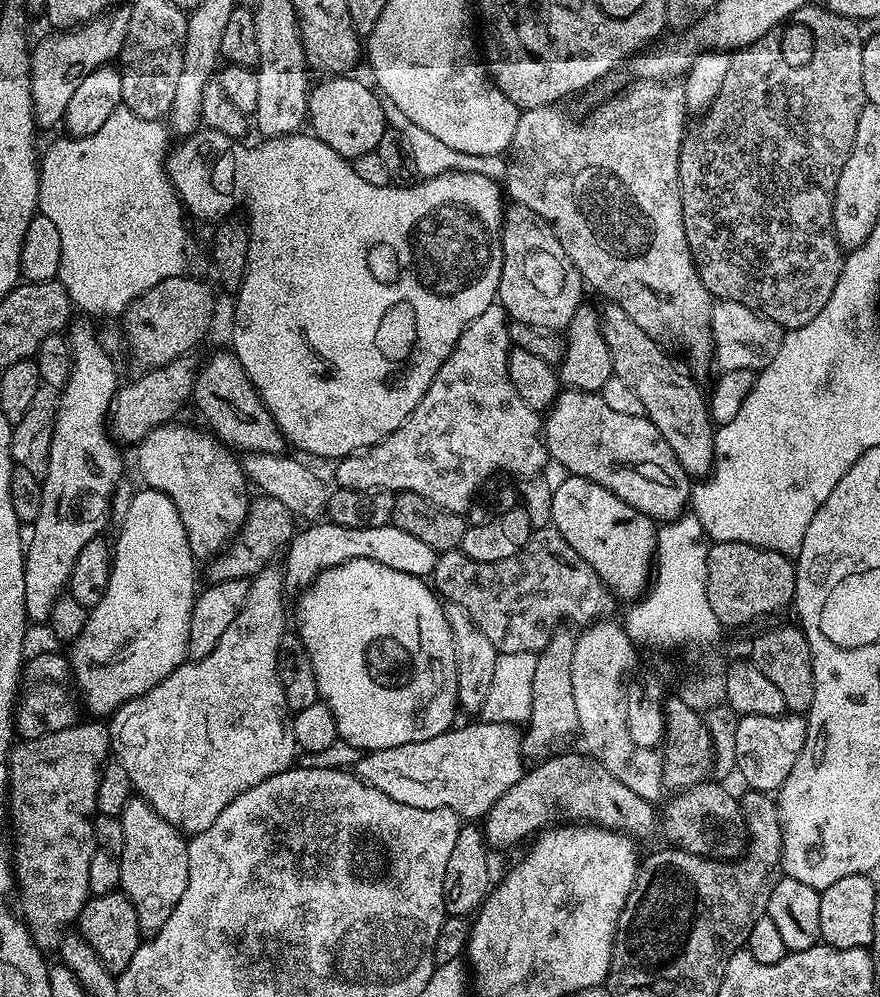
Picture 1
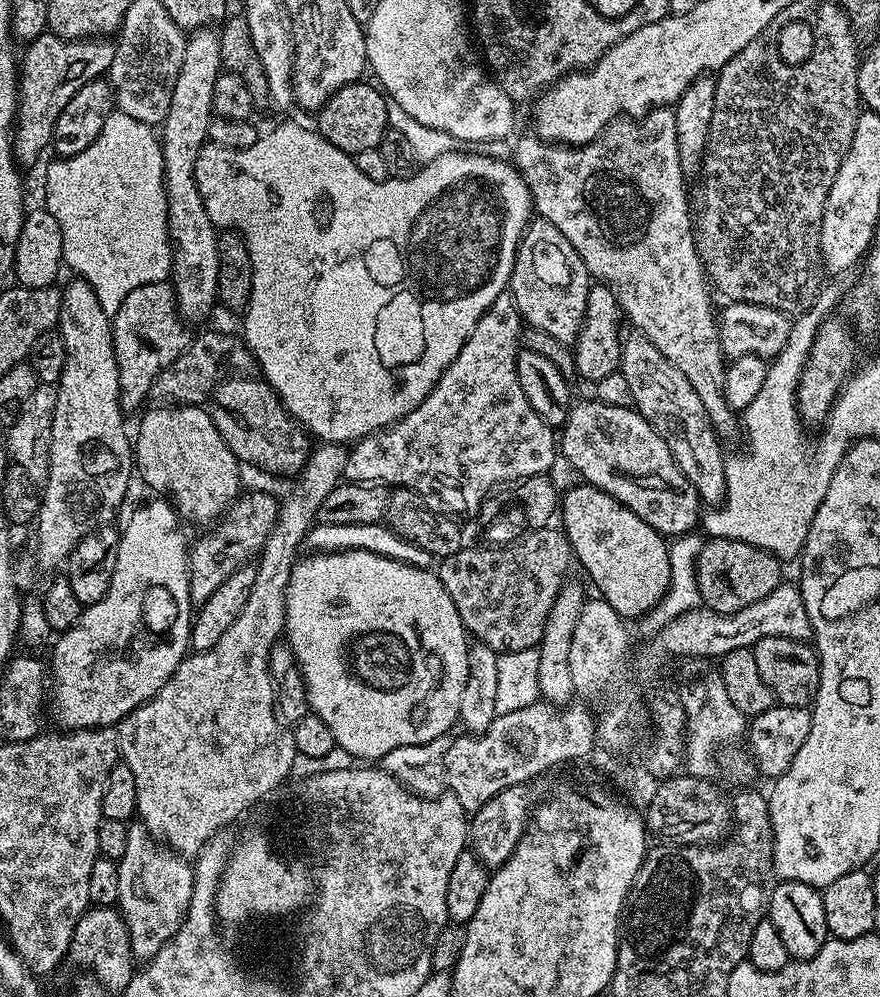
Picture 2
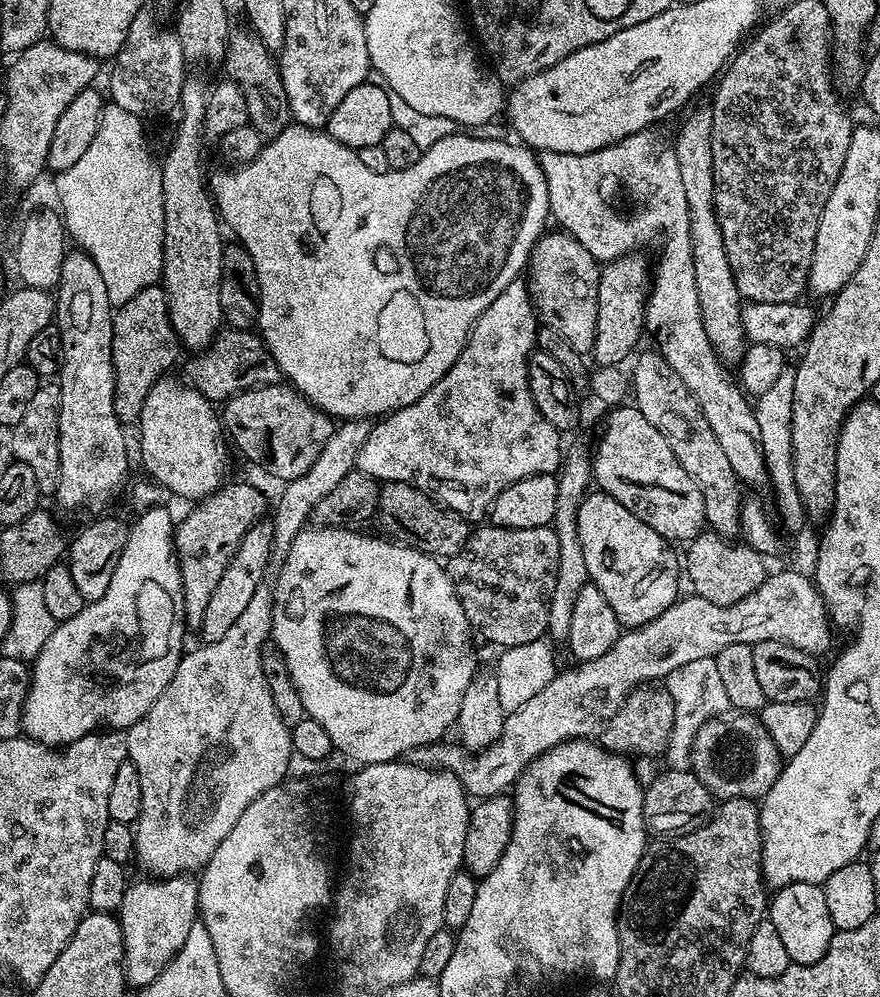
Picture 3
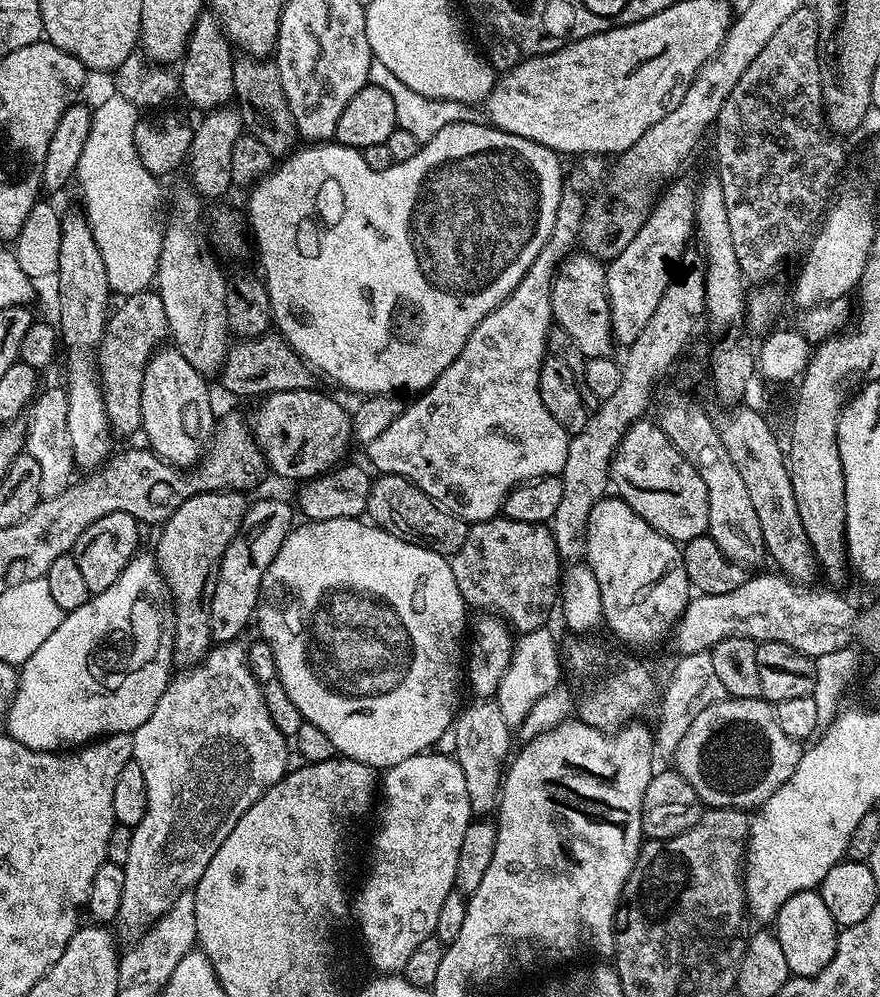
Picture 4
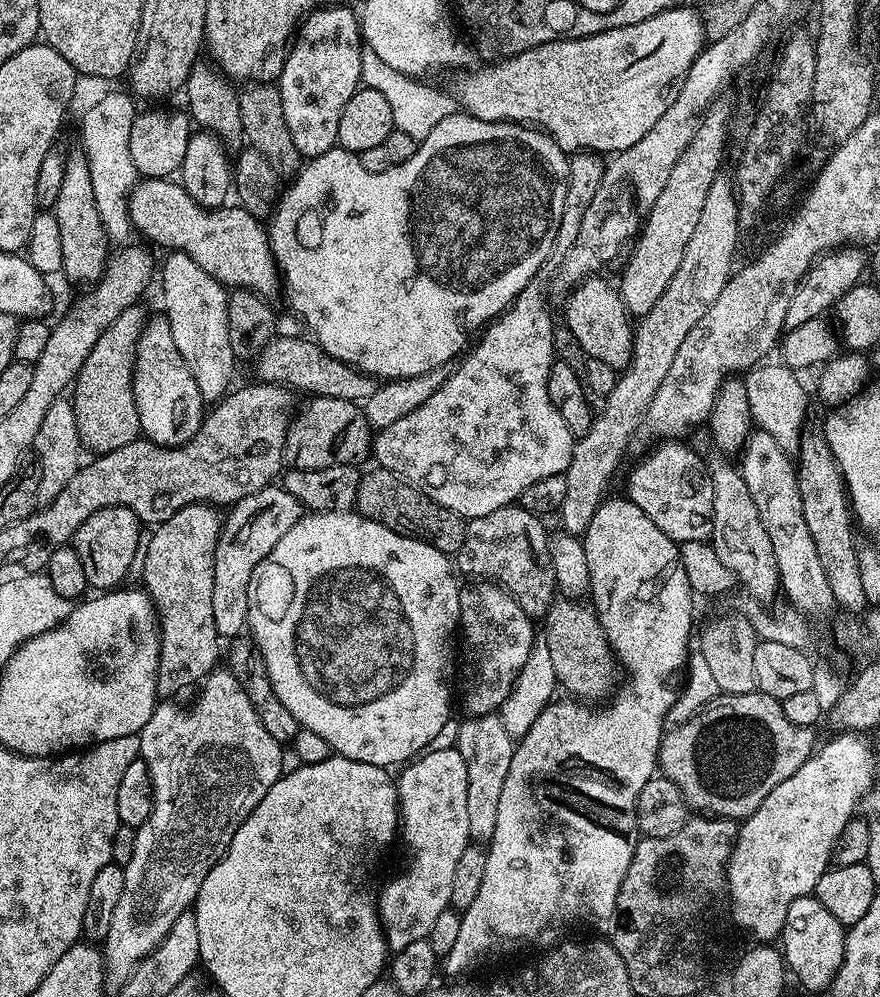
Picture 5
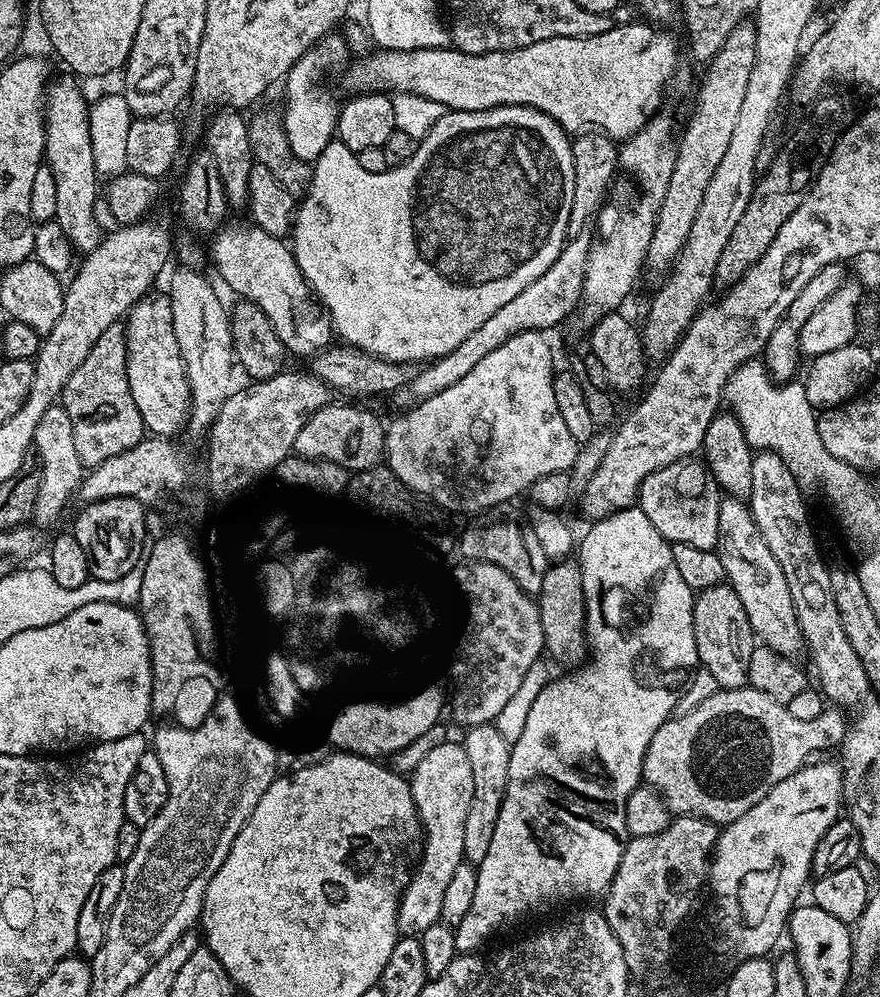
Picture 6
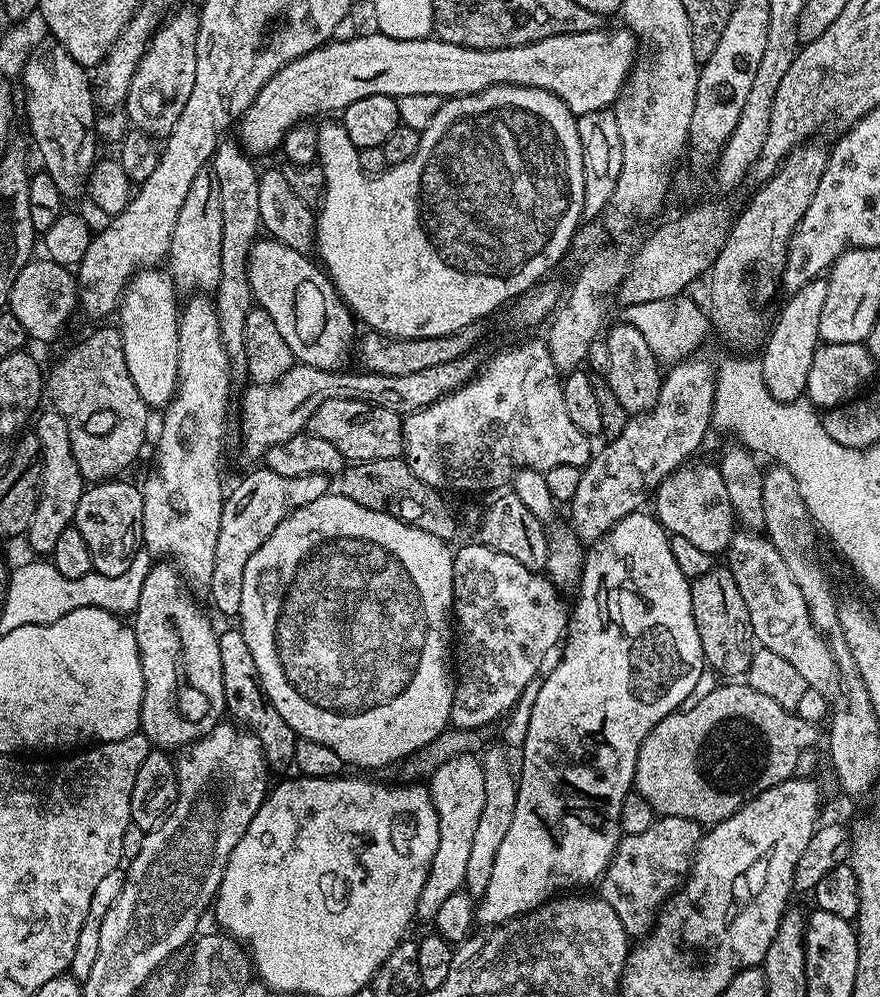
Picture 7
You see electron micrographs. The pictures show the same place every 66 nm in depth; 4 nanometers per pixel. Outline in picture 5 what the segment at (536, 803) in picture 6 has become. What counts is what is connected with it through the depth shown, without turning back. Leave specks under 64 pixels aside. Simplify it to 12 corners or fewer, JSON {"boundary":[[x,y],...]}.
{"boundary":[[605,499],[591,607],[632,677],[512,749],[442,972],[612,920],[687,665],[680,544]]}

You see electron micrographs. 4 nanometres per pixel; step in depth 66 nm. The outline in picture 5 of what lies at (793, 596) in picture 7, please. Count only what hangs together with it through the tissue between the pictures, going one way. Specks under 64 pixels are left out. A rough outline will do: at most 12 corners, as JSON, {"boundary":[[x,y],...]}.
{"boundary":[[706,460],[714,554],[752,596],[778,566],[739,467]]}

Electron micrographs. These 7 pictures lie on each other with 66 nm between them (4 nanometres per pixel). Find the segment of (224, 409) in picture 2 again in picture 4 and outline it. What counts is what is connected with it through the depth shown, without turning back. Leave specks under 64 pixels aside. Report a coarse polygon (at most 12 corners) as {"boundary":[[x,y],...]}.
{"boundary":[[315,387],[269,392],[250,416],[267,467],[324,475],[352,417]]}

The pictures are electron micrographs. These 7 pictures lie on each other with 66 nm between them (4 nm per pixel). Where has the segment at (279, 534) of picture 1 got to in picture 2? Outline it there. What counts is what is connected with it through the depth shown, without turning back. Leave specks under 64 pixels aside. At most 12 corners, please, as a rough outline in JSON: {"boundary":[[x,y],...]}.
{"boundary":[[236,497],[188,553],[193,605],[255,561],[280,500]]}

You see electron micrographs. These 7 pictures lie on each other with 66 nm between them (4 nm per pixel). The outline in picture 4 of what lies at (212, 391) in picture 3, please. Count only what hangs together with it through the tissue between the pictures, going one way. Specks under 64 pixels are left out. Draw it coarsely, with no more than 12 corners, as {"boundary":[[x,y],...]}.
{"boundary":[[279,334],[237,339],[218,373],[228,392],[263,398],[313,387]]}

